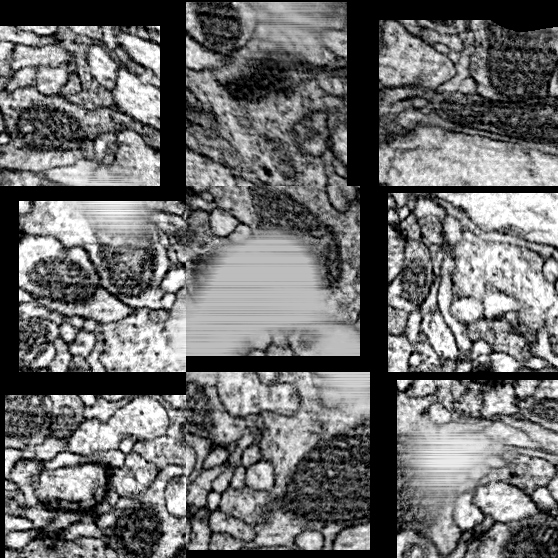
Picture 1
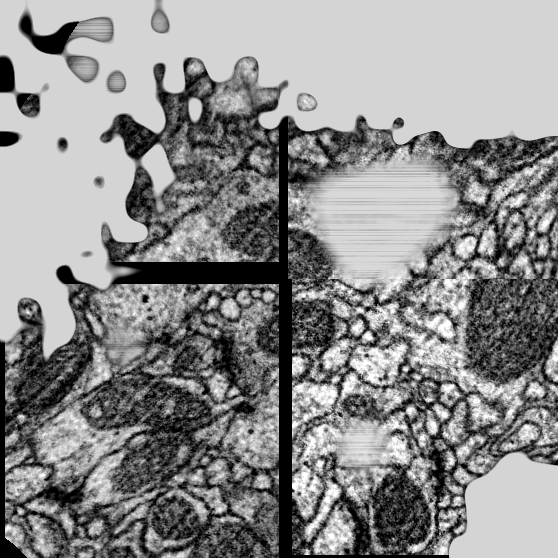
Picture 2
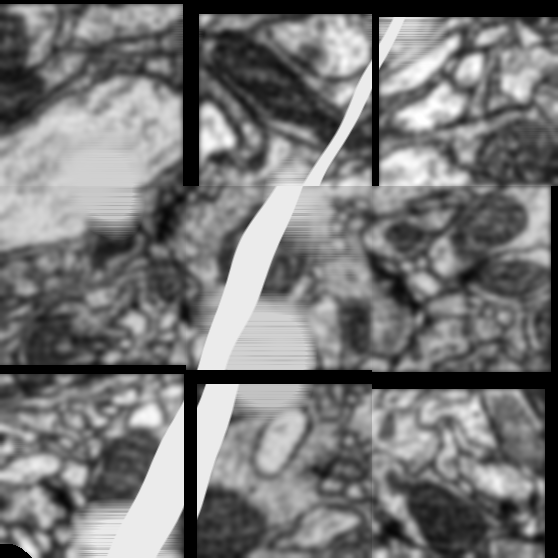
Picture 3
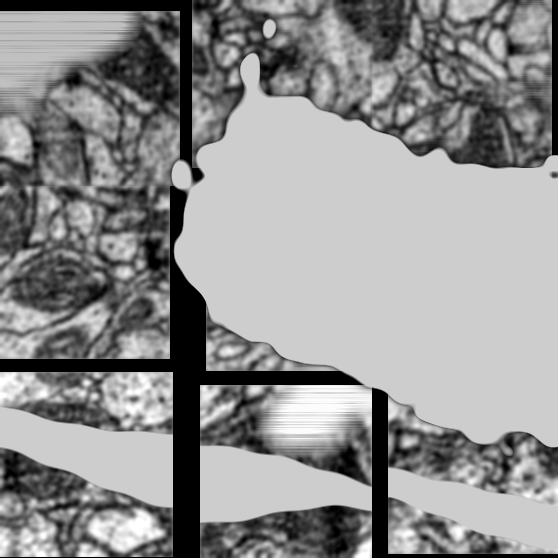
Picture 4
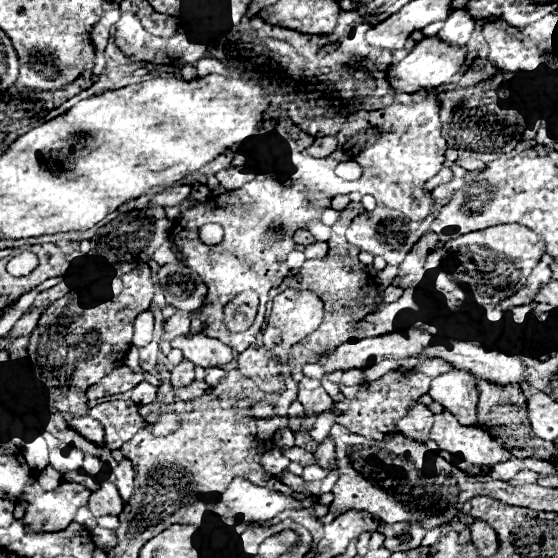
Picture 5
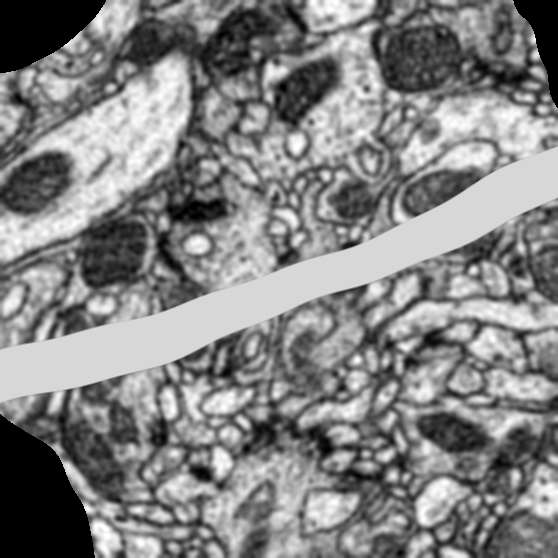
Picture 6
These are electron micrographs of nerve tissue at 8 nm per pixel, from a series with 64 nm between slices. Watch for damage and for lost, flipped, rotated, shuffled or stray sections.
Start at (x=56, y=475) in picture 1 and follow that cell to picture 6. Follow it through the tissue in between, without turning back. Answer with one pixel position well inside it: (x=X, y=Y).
(x=531, y=387)

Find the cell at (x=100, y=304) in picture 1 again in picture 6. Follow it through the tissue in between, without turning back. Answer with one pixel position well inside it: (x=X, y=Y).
(x=408, y=289)

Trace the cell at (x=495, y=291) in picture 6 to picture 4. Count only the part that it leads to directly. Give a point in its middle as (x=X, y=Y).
(x=57, y=231)

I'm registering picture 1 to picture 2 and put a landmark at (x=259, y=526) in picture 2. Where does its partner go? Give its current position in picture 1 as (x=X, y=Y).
(x=51, y=420)

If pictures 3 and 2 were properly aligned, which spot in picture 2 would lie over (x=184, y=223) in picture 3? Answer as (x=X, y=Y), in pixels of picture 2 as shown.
(x=296, y=195)

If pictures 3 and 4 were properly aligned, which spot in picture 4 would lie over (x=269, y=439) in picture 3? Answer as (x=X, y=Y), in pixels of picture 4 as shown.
(x=330, y=88)

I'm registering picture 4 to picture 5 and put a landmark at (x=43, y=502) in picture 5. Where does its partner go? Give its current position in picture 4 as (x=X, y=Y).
(x=489, y=1)

